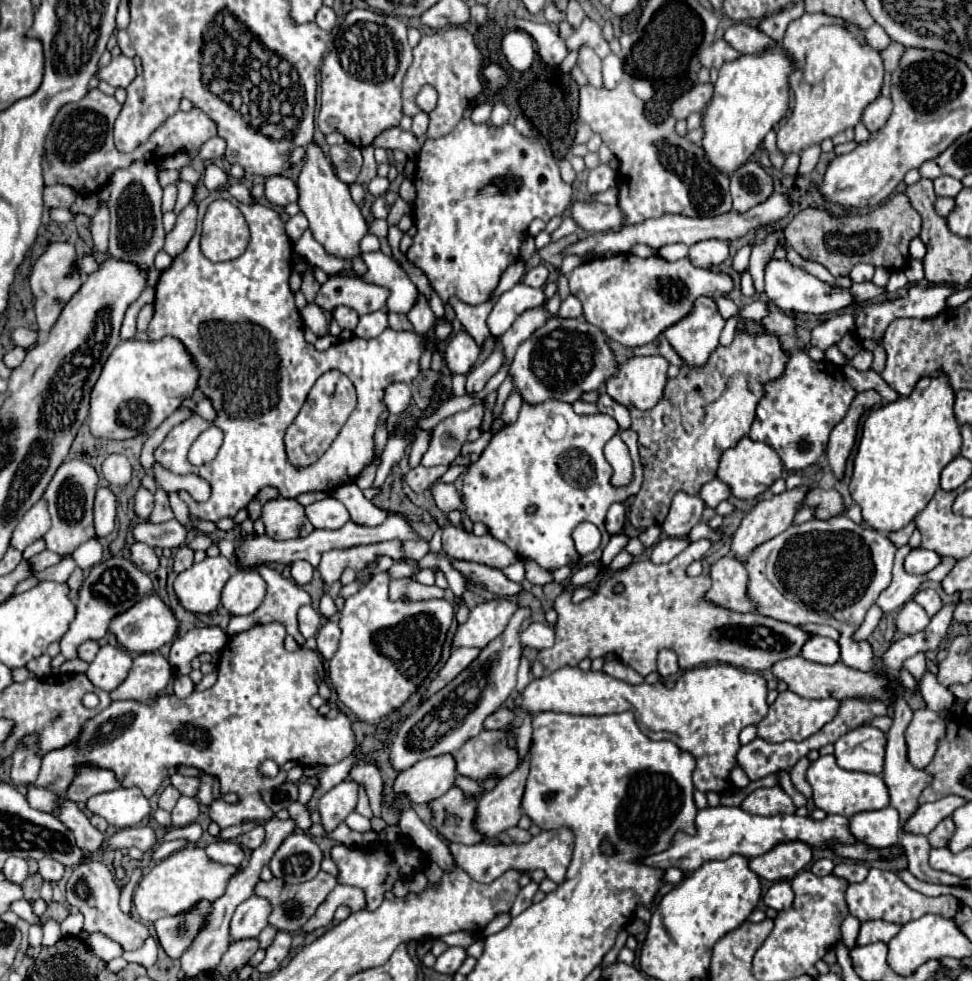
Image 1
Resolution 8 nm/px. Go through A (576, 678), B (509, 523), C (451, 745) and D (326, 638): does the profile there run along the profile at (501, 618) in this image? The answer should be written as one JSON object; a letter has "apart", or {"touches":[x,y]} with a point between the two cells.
{"A":"apart","B":"apart","C":{"touches":[503,630]},"D":"apart"}

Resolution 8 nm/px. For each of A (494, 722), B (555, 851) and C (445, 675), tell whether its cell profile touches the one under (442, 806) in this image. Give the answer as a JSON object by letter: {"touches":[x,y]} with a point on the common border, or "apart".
{"A":"apart","B":{"touches":[468,844]},"C":"apart"}

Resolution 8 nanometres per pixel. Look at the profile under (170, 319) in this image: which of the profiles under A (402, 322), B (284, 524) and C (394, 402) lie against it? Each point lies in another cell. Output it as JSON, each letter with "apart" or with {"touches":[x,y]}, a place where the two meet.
{"A":{"touches":[400,330]},"B":{"touches":[288,497]},"C":{"touches":[384,391]}}

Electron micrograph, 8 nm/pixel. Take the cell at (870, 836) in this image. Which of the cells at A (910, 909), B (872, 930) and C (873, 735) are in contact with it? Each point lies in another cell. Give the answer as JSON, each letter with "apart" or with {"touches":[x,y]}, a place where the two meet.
{"A":"apart","B":"apart","C":"apart"}

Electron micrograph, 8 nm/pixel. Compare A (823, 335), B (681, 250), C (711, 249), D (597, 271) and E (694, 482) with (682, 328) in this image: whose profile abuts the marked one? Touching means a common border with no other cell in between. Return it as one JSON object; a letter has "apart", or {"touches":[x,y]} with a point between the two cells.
{"A":"apart","B":"apart","C":"apart","D":{"touches":[690,312]},"E":{"touches":[703,364]}}

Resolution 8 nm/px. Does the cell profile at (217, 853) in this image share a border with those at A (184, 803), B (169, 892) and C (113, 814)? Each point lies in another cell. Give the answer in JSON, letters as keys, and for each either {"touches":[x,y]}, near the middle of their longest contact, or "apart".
{"A":"apart","B":{"touches":[216,860]},"C":"apart"}

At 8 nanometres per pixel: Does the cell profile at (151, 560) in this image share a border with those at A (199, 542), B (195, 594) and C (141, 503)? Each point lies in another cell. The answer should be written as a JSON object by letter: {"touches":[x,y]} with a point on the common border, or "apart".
{"A":"apart","B":"apart","C":"apart"}

